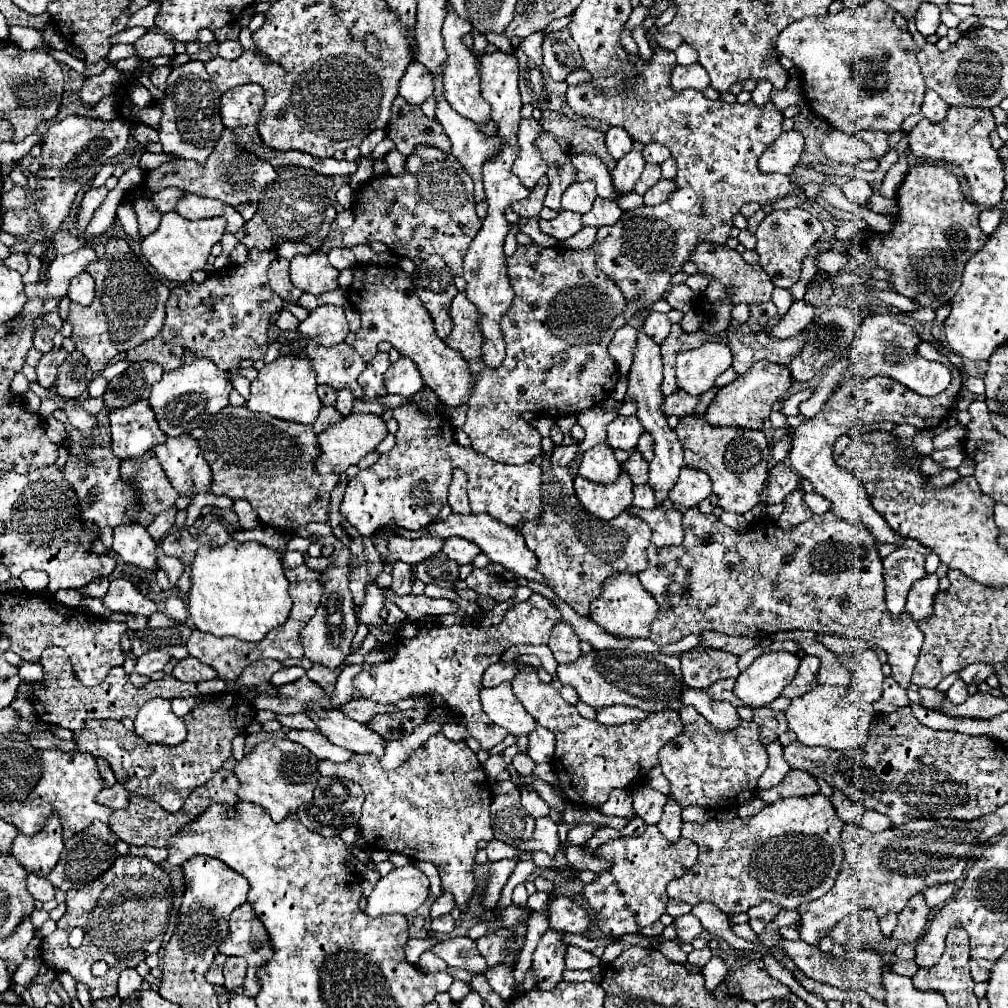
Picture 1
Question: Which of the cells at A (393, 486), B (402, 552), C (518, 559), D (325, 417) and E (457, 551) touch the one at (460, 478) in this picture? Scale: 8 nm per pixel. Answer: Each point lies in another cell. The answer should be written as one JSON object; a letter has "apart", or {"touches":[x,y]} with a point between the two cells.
{"A":{"touches":[466,485]},"B":"apart","C":{"touches":[460,514]},"D":"apart","E":"apart"}

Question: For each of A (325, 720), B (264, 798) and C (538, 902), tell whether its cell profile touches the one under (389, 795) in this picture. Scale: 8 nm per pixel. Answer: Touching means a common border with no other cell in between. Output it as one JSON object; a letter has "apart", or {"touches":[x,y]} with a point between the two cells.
{"A":{"touches":[368,754]},"B":{"touches":[318,769]},"C":"apart"}

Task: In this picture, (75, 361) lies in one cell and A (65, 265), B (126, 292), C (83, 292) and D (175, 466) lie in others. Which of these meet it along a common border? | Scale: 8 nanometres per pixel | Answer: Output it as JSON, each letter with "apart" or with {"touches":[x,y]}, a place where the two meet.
{"A":"apart","B":{"touches":[87,361]},"C":"apart","D":"apart"}

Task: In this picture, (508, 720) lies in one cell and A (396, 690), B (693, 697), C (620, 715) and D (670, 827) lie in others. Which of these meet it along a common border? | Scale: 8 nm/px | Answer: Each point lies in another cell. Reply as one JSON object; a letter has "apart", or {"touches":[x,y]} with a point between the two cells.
{"A":{"touches":[487,714]},"B":"apart","C":"apart","D":"apart"}

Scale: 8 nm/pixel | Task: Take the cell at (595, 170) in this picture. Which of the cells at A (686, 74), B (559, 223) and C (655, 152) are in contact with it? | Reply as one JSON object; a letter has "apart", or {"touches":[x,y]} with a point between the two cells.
{"A":"apart","B":"apart","C":"apart"}

